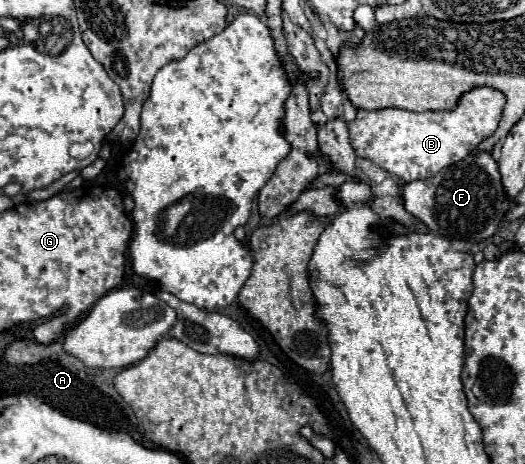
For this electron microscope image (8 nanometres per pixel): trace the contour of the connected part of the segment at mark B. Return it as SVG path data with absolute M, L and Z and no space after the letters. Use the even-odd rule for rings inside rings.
M487 86L471 88L459 96L453 110L427 110L427 112L407 112L399 108L385 108L377 112L359 110L357 118L349 122L351 146L357 156L367 158L387 170L389 174L401 178L403 182L427 180L435 176L441 168L451 166L465 156L487 136L495 132L503 116L505 96Z

